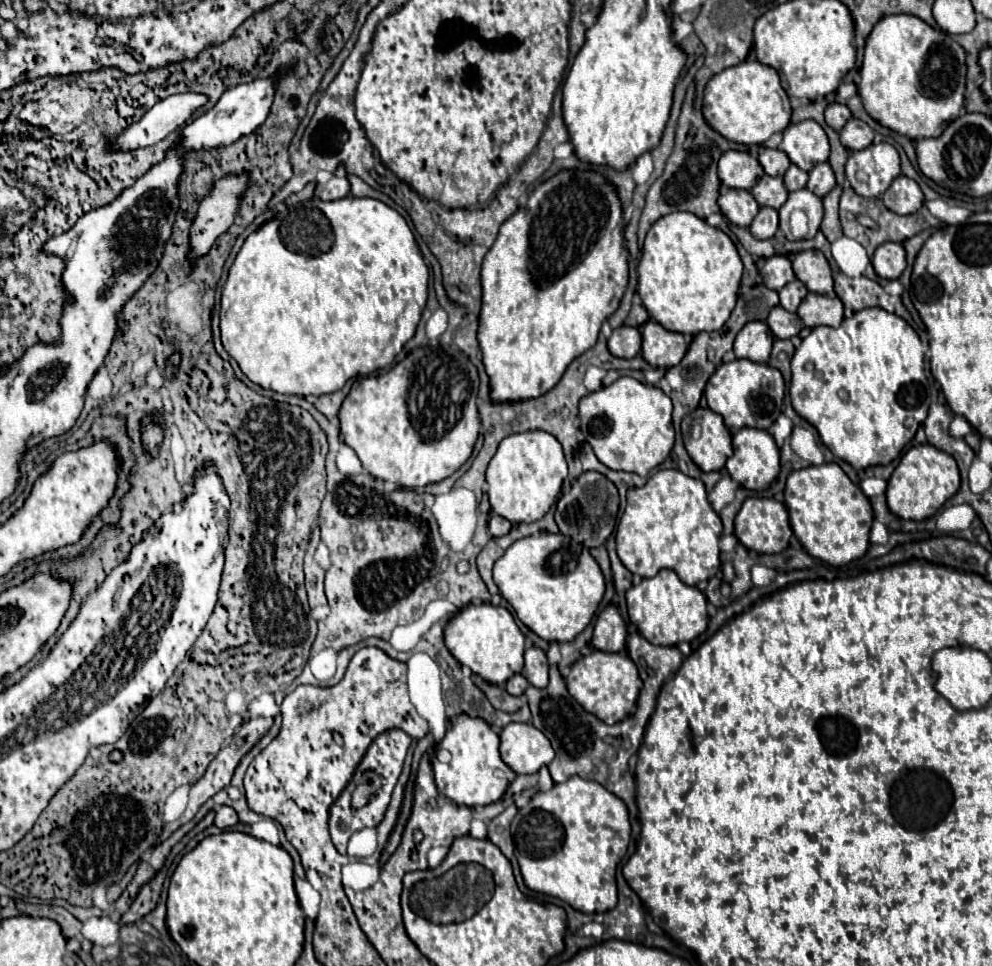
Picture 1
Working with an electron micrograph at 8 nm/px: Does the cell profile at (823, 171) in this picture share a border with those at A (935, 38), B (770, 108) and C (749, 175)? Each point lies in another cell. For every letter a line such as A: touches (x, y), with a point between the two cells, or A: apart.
A: apart
B: apart
C: apart

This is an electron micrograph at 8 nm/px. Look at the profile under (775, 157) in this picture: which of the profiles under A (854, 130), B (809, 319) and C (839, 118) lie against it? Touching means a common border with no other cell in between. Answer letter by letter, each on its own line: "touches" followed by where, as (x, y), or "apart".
A: apart
B: apart
C: apart

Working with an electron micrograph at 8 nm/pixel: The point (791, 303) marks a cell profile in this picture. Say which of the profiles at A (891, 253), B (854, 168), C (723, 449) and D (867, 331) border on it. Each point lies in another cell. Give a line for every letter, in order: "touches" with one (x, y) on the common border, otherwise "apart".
A: apart
B: apart
C: apart
D: apart

